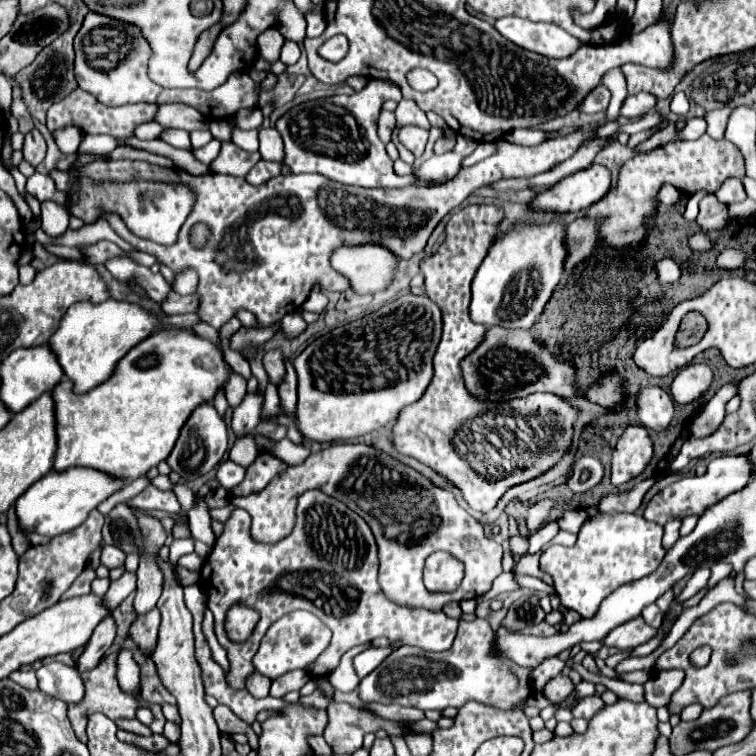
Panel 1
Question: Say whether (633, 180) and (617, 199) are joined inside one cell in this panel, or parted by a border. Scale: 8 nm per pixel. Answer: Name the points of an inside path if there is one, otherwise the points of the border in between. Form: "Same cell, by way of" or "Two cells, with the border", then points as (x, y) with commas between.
Same cell, by way of (622, 189)

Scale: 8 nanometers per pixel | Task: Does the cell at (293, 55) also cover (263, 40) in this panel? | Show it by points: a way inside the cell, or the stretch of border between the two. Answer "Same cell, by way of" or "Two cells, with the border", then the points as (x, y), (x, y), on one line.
Two cells, with the border (278, 59), (280, 49), (283, 47), (283, 44), (285, 43), (286, 39)

